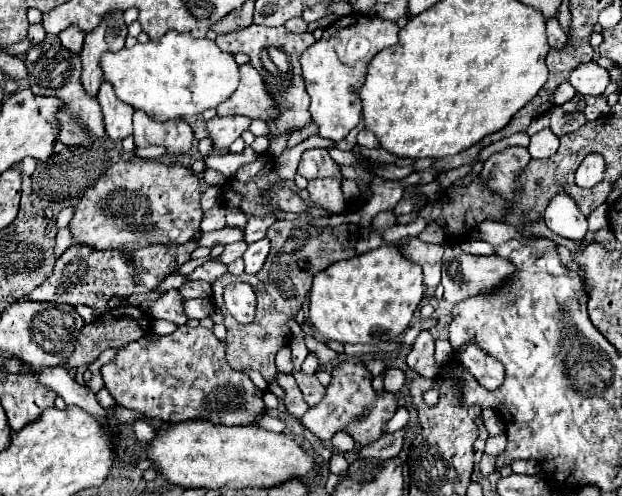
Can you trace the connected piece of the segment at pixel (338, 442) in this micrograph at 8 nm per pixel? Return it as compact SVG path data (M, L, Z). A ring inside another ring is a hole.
M339 431L339 433L331 439L331 443L333 443L339 451L351 451L351 449L355 449L355 447L353 447L353 439L351 439L351 435L345 433L345 431Z

